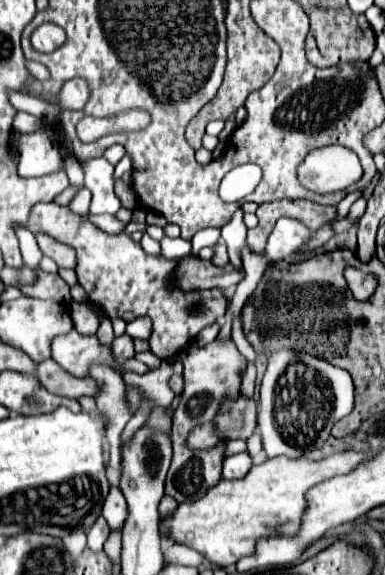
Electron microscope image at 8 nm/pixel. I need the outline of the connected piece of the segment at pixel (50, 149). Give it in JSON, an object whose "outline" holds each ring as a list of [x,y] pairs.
{"outline":[[[40,129],[36,133],[22,133],[16,147],[20,155],[20,177],[50,175],[62,167],[60,151],[46,129]]]}

